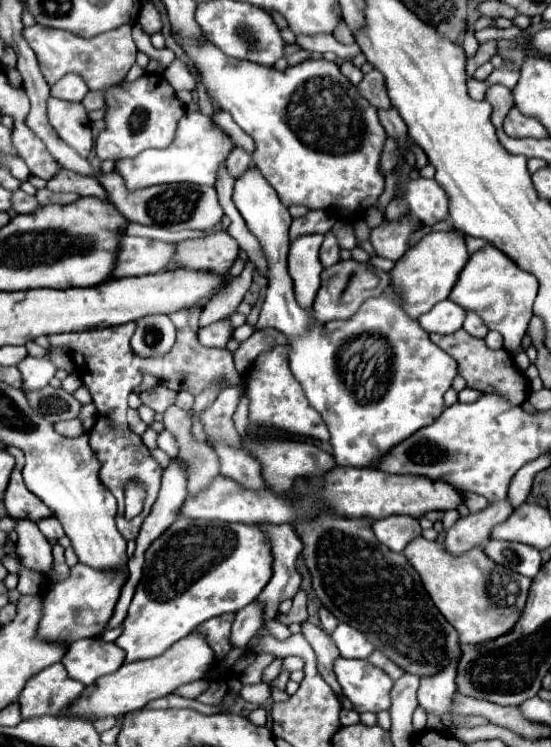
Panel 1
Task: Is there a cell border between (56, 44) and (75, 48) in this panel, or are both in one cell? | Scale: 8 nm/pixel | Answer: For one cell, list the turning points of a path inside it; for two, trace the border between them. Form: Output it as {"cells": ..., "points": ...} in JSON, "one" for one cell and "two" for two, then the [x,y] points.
{"cells":"one","points":[[66,46]]}

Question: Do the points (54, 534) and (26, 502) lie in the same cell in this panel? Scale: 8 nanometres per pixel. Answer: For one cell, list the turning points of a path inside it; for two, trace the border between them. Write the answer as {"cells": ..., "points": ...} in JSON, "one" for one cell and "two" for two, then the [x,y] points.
{"cells":"two","points":[[37,524],[38,521],[46,519],[46,517],[54,516]]}

